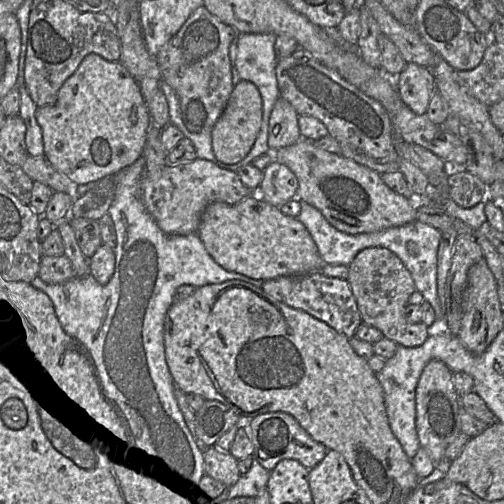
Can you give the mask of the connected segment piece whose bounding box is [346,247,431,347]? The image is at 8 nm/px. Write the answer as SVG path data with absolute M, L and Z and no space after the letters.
M370 247L361 250L348 265L346 279L356 299L362 322L377 328L385 338L392 339L400 346L414 347L422 345L431 335L431 328L424 322L411 323L405 315L410 296L416 291L414 279L402 260L384 247Z

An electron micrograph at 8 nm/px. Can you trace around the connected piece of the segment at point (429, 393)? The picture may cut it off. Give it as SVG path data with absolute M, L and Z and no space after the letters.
M430 360L424 367L415 392L416 429L420 442L432 461L445 461L447 446L461 432L461 398L453 383L453 371L441 360Z

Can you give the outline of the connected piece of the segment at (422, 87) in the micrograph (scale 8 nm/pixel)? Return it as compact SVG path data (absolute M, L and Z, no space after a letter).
M407 63L396 77L396 87L402 101L417 115L425 114L435 92L432 71L416 63Z

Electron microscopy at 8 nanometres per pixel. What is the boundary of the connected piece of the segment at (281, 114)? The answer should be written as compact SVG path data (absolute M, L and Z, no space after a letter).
M279 96L269 118L269 151L276 152L300 139L298 117L299 114L292 104Z

